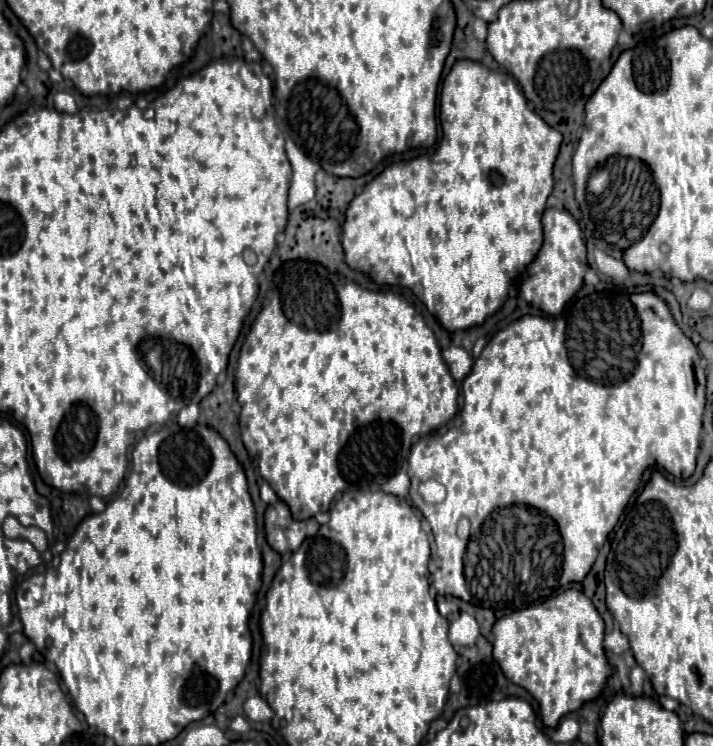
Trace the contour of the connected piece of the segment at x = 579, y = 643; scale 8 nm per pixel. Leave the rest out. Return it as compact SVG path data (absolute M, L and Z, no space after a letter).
M576 588L502 616L496 620L492 636L492 656L500 664L504 676L534 696L540 704L542 722L550 728L554 728L564 714L596 698L606 678L612 674L602 646L604 620L590 598Z

